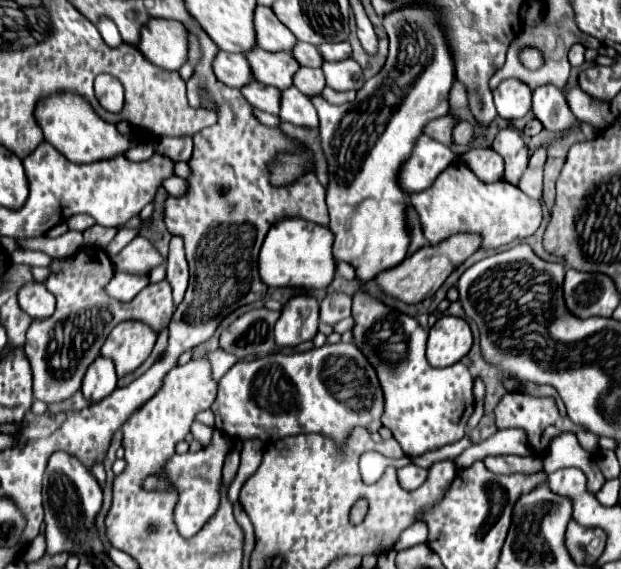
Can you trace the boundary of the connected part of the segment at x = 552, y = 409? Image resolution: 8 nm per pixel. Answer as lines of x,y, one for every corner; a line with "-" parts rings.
510,392
506,394
496,410
496,426
502,430
502,428
522,428
528,432
528,442
530,442
530,448
538,454
544,454
552,442
554,436
562,434
562,432
568,432
572,430
576,436
578,436
578,442
582,444
584,450
596,454
598,452
598,438
594,434
584,434
584,430
580,430
580,426
572,426
572,422
568,422
568,418
562,418
558,414
558,406
556,406
556,400
554,398
534,398
534,396
526,396
526,394
520,394
520,392

